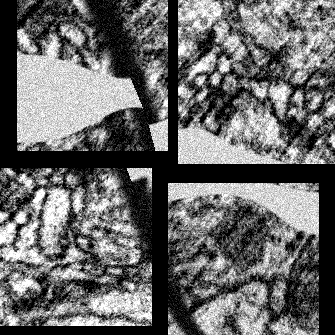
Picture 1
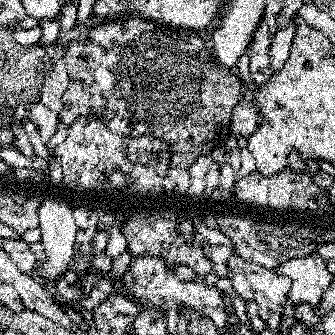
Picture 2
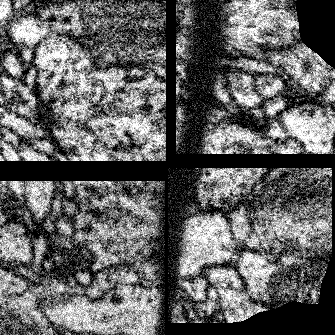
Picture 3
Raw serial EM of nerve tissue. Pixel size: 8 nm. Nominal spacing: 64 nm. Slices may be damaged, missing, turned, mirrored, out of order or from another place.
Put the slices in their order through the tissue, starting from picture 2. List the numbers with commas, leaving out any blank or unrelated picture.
2, 1, 3

